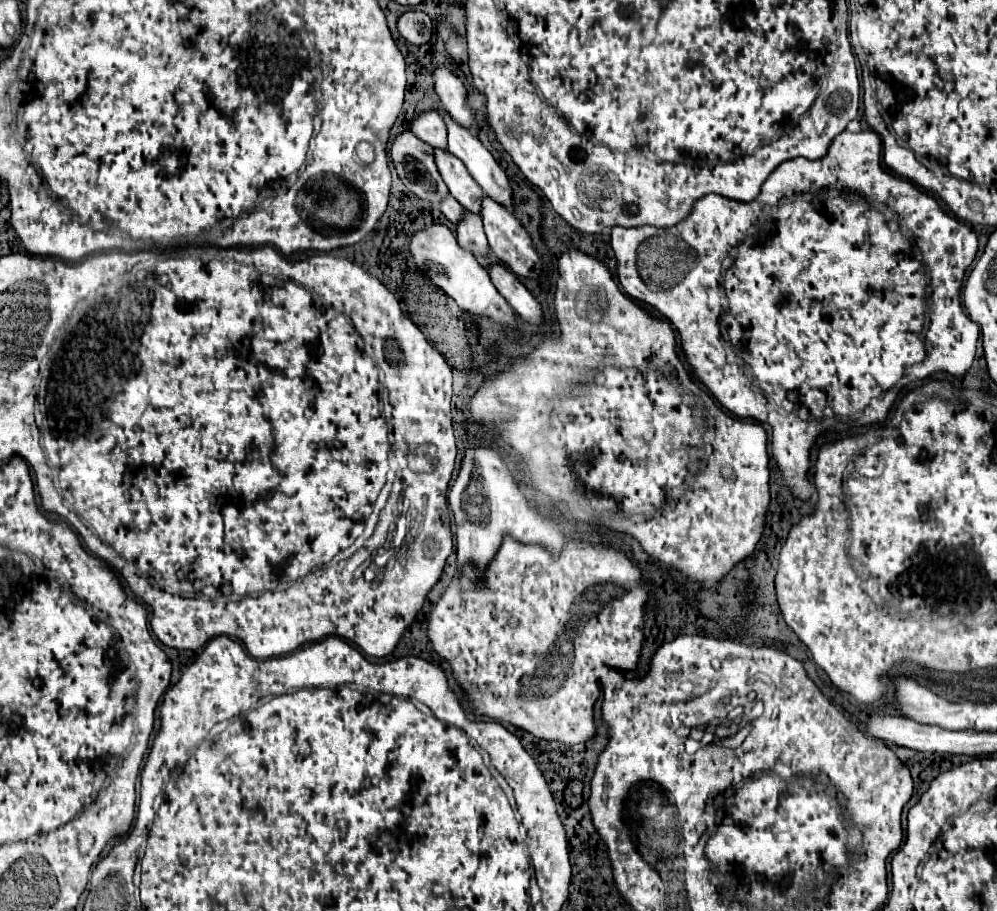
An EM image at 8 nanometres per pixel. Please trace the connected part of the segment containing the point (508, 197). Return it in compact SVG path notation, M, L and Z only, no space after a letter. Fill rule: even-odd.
M444 111L442 117L448 127L448 149L452 155L456 155L468 169L468 173L474 177L474 181L482 187L486 197L496 199L496 203L502 203L508 211L514 211L514 195L512 187L508 183L506 173L496 163L496 159L490 155L490 151L480 143L476 135L462 129L458 123L454 123Z

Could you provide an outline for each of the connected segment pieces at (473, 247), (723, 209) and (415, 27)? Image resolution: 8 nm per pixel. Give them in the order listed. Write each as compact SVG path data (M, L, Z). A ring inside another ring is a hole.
M466 213L466 217L456 225L456 239L458 245L464 251L470 251L472 255L488 255L488 239L482 229L482 219L480 215Z
M842 131L830 143L830 149L824 155L824 159L810 161L810 159L804 159L804 157L796 157L796 159L784 161L780 167L776 167L768 175L766 183L762 185L762 191L750 203L738 203L738 201L732 201L732 199L722 199L722 195L706 195L706 197L698 199L692 205L692 211L690 211L690 215L686 219L682 219L680 223L676 223L672 227L666 227L666 229L664 227L660 229L660 227L654 227L654 225L642 225L642 227L634 227L634 229L614 227L610 231L610 247L612 247L614 257L616 257L616 275L618 275L620 283L622 283L622 289L626 291L626 295L630 295L634 301L640 301L640 303L656 309L678 331L684 357L686 357L686 361L690 365L692 379L702 383L712 393L712 397L718 399L720 405L726 407L732 415L736 415L740 419L756 419L756 421L772 425L772 457L774 457L774 461L776 461L776 465L778 465L778 469L782 473L784 485L800 501L808 501L812 497L812 493L814 493L814 487L808 481L808 471L810 471L810 449L814 447L816 439L827 430L837 433L846 430L846 427L843 427L843 423L832 424L831 419L828 419L828 417L833 417L836 414L846 416L850 413L850 407L852 406L858 411L864 409L860 413L860 419L857 422L858 426L882 424L885 422L888 412L898 396L897 389L892 387L906 375L908 367L912 367L916 363L922 363L930 371L928 375L932 375L932 373L948 373L952 377L962 379L968 373L968 369L970 369L972 361L974 361L976 341L978 341L980 329L978 329L978 325L974 321L971 321L966 316L963 304L960 303L960 295L962 295L960 291L962 291L966 269L972 265L972 261L974 261L974 257L978 253L978 237L976 237L976 233L972 231L970 225L966 225L964 221L958 221L956 217L950 217L930 193L918 189L910 181L904 181L904 179L894 177L888 171L884 171L884 167L882 167L882 143L880 143L880 137L874 131L860 131L860 133ZM890 205L892 211L896 213L896 221L904 221L908 225L908 231L914 233L916 243L920 243L922 259L910 259L910 253L914 249L910 237L902 233L900 223L890 221L886 211L882 211L882 209L888 209ZM734 247L736 247L736 255L734 255L732 267L726 269L726 255ZM926 267L930 269L930 279L932 279L932 289L934 291L932 291L932 297L928 299L928 305L932 309L932 317L930 317L930 325L928 325L928 331L926 331L926 343L922 343L922 323L926 323ZM720 315L722 315L722 327L724 327L726 341L730 341L730 347L732 347L734 355L742 361L744 369L748 373L752 373L754 379L744 375L742 365L728 361L728 355L730 355L728 349L730 347L722 339L722 333L720 333ZM786 405L790 405L790 409L800 419L794 413L780 413L778 411L778 407L784 409Z
M410 9L400 17L398 31L406 41L414 45L424 45L432 37L432 21L424 11Z

